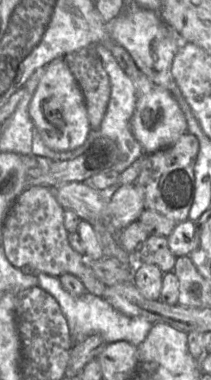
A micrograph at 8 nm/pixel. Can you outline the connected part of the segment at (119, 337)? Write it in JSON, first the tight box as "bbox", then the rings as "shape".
{"bbox":[38,273,152,347],"shape":[[[38,273],[38,287],[52,295],[58,302],[69,327],[69,332],[73,341],[76,343],[84,341],[91,335],[100,335],[107,344],[125,341],[136,347],[140,345],[147,337],[152,323],[138,317],[129,317],[114,309],[104,299],[86,292],[81,296],[73,296],[68,293],[61,285],[58,277]]]}

